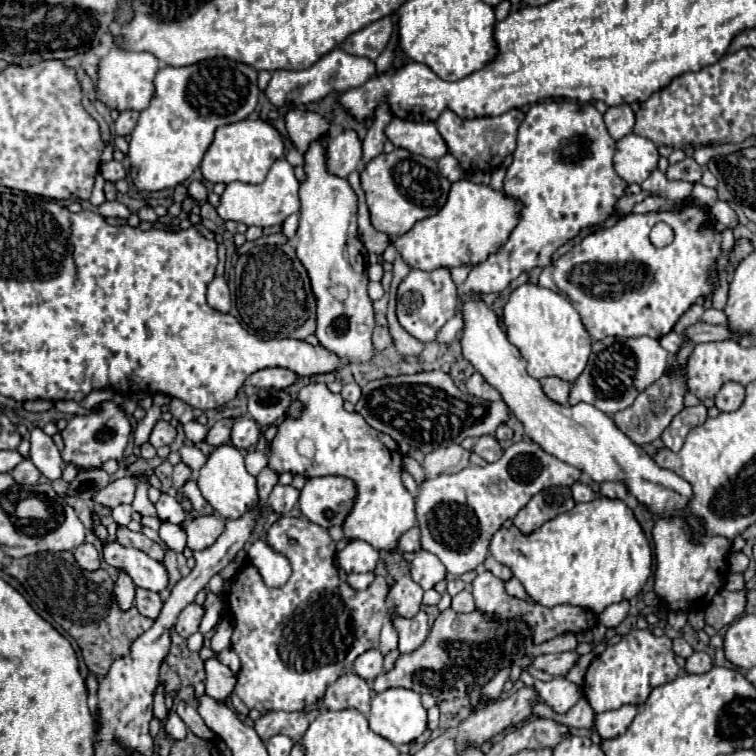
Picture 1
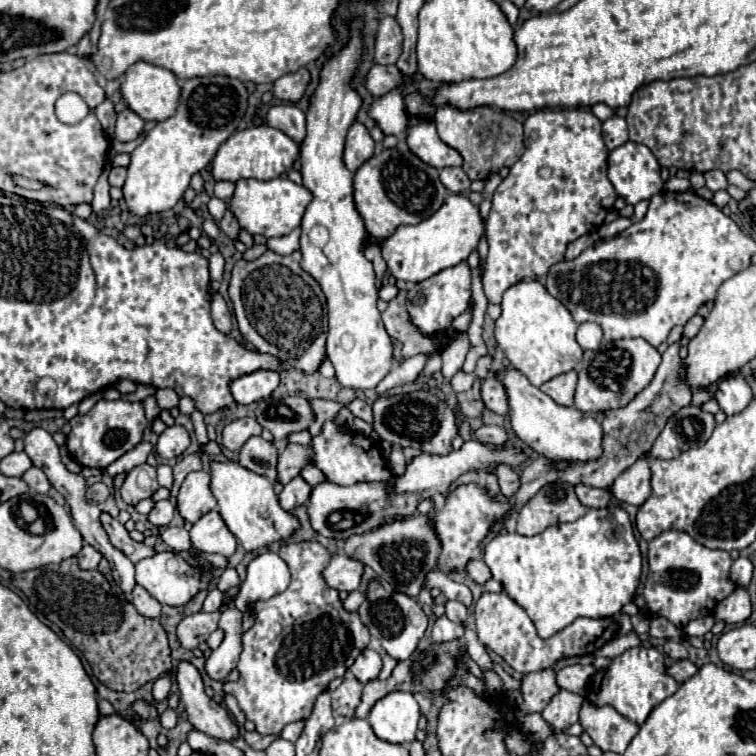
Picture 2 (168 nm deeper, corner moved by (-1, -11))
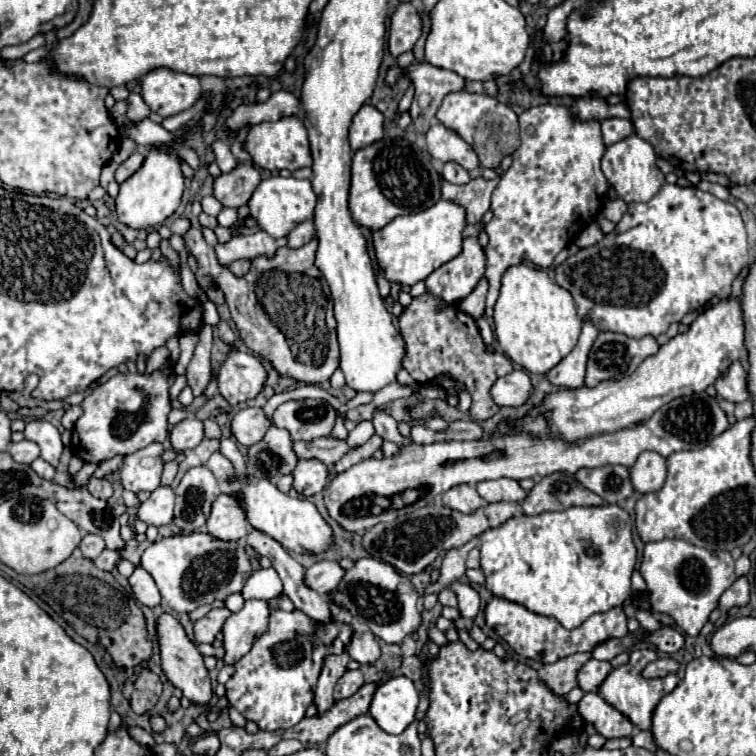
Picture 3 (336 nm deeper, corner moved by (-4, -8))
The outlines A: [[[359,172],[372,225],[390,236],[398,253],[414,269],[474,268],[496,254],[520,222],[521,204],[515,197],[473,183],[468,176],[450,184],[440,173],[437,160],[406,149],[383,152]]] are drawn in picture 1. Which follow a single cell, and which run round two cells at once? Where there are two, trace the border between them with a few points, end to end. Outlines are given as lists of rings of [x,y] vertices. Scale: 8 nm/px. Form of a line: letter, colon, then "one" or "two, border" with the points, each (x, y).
A: two, border (451, 184), (446, 200), (434, 214), (418, 220), (406, 232), (400, 234), (392, 241)

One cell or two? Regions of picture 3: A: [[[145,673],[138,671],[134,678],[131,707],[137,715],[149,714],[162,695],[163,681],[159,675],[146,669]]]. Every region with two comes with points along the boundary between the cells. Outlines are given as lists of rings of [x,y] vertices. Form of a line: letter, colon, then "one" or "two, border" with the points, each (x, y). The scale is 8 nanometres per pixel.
A: one

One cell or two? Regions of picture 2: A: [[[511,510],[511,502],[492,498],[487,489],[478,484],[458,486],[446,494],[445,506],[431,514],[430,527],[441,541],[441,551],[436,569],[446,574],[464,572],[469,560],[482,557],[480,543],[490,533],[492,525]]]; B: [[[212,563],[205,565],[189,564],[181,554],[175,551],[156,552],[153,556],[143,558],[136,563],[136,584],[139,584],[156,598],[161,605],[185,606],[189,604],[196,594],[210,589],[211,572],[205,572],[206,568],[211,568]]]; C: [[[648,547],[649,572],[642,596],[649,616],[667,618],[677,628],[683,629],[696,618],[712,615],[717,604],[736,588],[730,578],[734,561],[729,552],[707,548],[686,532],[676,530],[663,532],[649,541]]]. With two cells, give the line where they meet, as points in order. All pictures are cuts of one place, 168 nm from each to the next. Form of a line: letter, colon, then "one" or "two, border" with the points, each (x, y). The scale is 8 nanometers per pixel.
A: one
B: one
C: one

